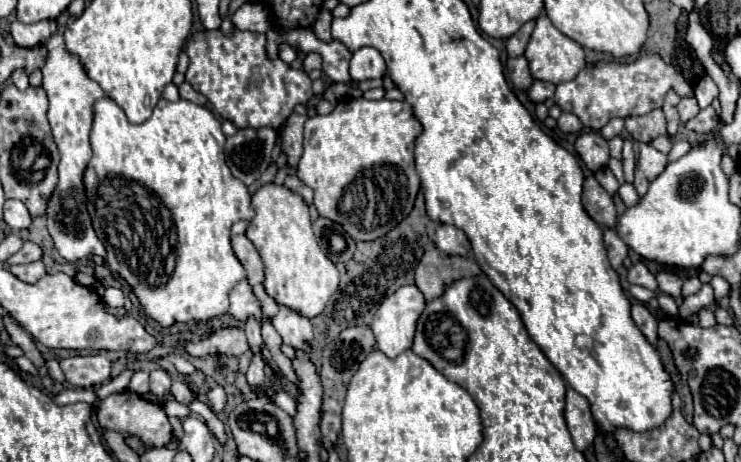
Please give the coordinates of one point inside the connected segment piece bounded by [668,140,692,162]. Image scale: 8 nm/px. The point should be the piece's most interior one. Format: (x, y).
(680, 148)

